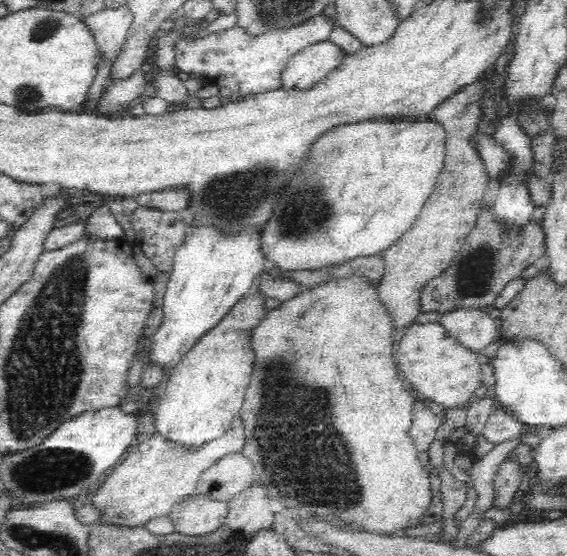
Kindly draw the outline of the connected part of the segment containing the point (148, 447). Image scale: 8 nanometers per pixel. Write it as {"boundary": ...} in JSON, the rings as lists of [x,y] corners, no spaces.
{"boundary":[[[239,414],[233,419],[223,435],[196,448],[185,446],[185,444],[177,444],[173,440],[155,433],[153,437],[147,438],[147,441],[135,444],[119,464],[102,479],[97,495],[94,495],[91,500],[93,506],[105,508],[105,515],[101,517],[99,522],[139,527],[144,526],[150,519],[169,515],[173,506],[194,493],[198,479],[203,472],[207,471],[209,467],[213,467],[214,463],[217,463],[223,457],[227,457],[227,455],[242,453],[243,447],[245,447],[245,419]]]}

